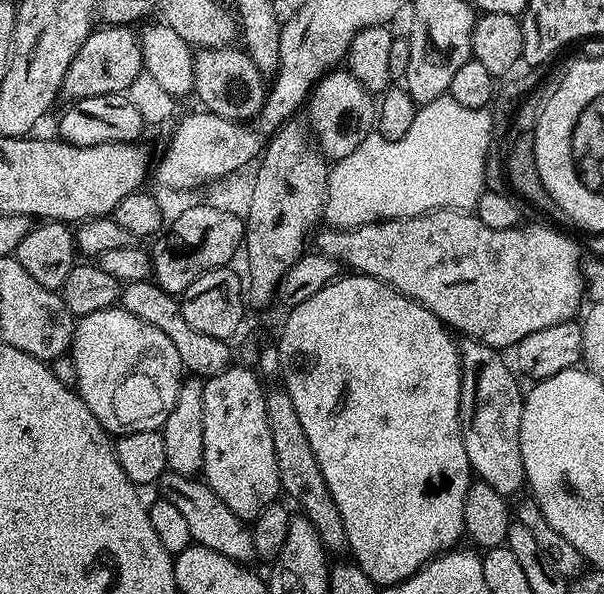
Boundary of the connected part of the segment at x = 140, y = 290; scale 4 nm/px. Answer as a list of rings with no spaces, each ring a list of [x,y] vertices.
[[[144,279],[124,284],[119,303],[127,313],[139,317],[139,321],[147,321],[147,325],[155,325],[155,329],[159,329],[159,333],[167,333],[171,345],[175,345],[175,349],[179,349],[181,365],[186,372],[197,377],[208,377],[218,375],[220,371],[226,371],[230,367],[230,344],[224,339],[207,337],[207,333],[199,333],[199,329],[191,329],[191,325],[187,325],[187,321],[183,321],[180,302],[174,296],[167,294],[155,281]]]

